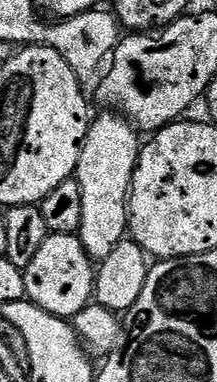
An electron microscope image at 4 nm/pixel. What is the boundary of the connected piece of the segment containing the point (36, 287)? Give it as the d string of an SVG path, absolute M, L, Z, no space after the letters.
M51 233L23 272L25 300L54 317L72 319L91 304L95 276L95 262L84 251L79 237L72 233Z

